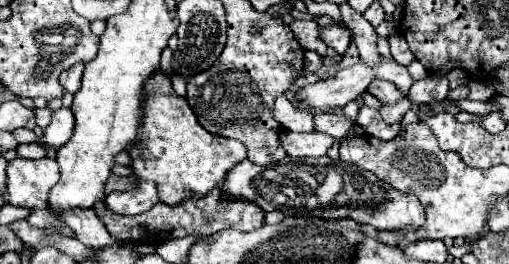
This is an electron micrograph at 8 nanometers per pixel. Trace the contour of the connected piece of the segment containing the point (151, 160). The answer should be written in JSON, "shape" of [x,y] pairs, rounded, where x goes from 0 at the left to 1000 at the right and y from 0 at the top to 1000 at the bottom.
{"shape":[[[308,261],[305,284],[297,284],[297,299],[285,314],[285,375],[281,375],[281,420],[277,420],[277,489],[273,511],[265,527],[265,542],[253,557],[253,572],[265,572],[265,610],[257,610],[250,633],[261,640],[269,678],[281,686],[297,686],[308,701],[312,723],[312,754],[328,777],[344,777],[356,769],[360,754],[375,746],[375,739],[403,739],[411,731],[422,701],[434,708],[446,648],[454,633],[462,633],[462,617],[473,617],[485,595],[481,549],[462,534],[462,527],[442,527],[430,511],[415,511],[411,496],[403,496],[383,428],[375,420],[371,390],[356,367],[344,360],[340,330],[336,330],[336,299]]]}

